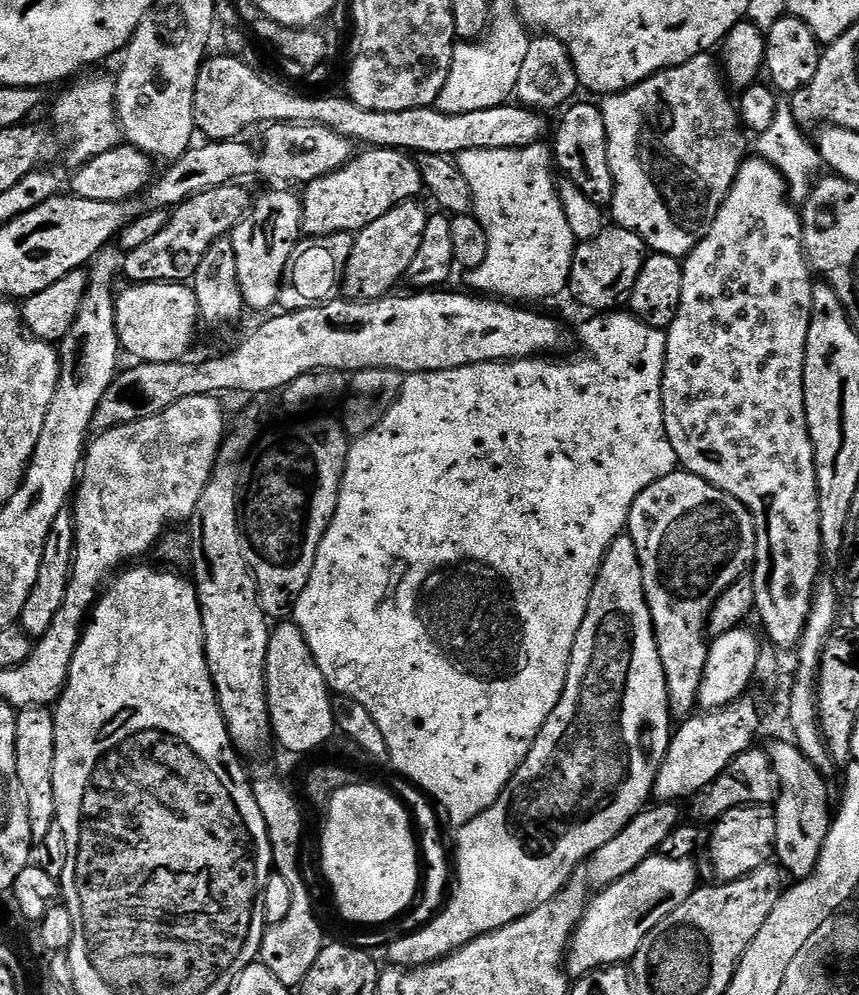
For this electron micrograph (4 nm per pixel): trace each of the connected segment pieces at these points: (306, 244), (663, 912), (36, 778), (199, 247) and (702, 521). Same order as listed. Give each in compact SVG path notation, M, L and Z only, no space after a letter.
M332 233L329 236L309 236L301 239L284 281L280 287L279 307L285 312L306 310L327 304L341 291L346 262L350 262L353 233Z
M662 855L646 858L638 870L630 870L626 878L607 885L604 892L581 915L566 957L569 977L579 978L609 966L631 961L642 942L698 887L692 860L675 860Z
M51 707L22 708L16 714L16 765L18 782L22 782L30 810L30 830L33 841L42 841L57 823L54 802L54 754L56 753L56 718Z
M240 182L223 184L180 205L169 215L168 226L164 231L154 234L146 246L125 255L123 275L128 275L129 281L137 284L191 281L198 270L198 262L202 262L202 254L206 254L206 250L210 250L216 240L225 239L231 234L251 208L253 197L248 196L244 186Z
M677 470L646 486L642 494L638 494L628 515L626 535L633 540L642 562L644 597L650 606L658 658L662 658L662 670L666 674L668 705L673 717L687 718L698 708L698 690L702 686L710 643L706 629L712 606L735 580L753 567L756 558L756 527L752 515L746 505L738 502L738 498L692 472Z

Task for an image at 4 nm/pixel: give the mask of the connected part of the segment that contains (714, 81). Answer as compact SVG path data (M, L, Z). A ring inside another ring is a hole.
M708 54L695 56L694 58L690 58L685 64L679 64L661 72L655 72L650 78L638 82L635 86L627 88L624 92L613 92L611 96L603 97L602 103L599 105L602 118L606 122L608 157L610 158L610 170L614 178L614 186L616 187L610 205L611 219L613 216L616 219L613 221L619 227L641 236L649 249L661 256L683 258L692 253L694 246L698 246L698 242L702 242L702 238L710 230L710 226L714 222L714 218L718 214L718 210L722 206L726 194L734 186L734 178L738 174L738 170L743 166L746 157L749 155L748 144L744 141L746 132L741 125L737 105L734 103L733 97L732 100L728 97L730 88L726 83L725 77L722 75L721 65L717 61L715 64L711 60L712 58Z

